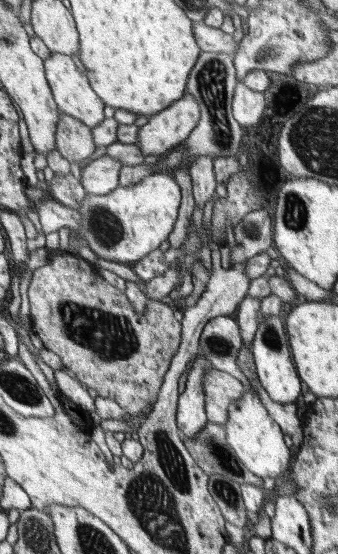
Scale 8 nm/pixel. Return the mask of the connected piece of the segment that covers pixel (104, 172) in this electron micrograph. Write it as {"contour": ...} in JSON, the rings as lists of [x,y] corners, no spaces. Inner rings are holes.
{"contour":[[[109,155],[93,159],[81,170],[81,181],[87,194],[109,195],[118,189],[124,166],[121,160]]]}

